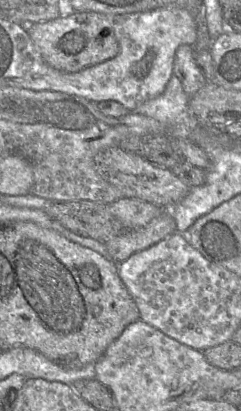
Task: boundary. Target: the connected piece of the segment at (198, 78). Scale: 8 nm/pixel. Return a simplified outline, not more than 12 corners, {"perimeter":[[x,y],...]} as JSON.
{"perimeter":[[180,45],[173,75],[190,97],[207,80],[197,66],[194,48]]}

